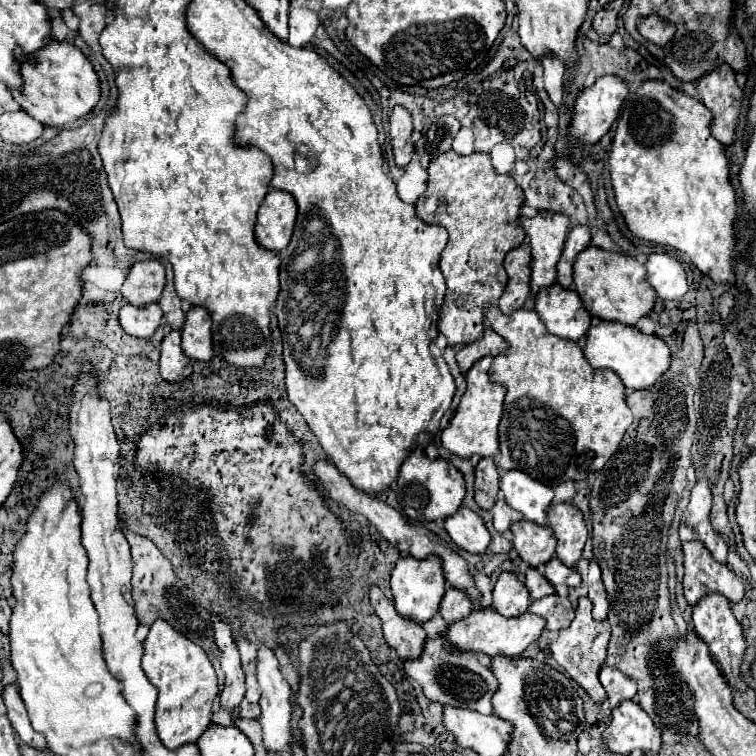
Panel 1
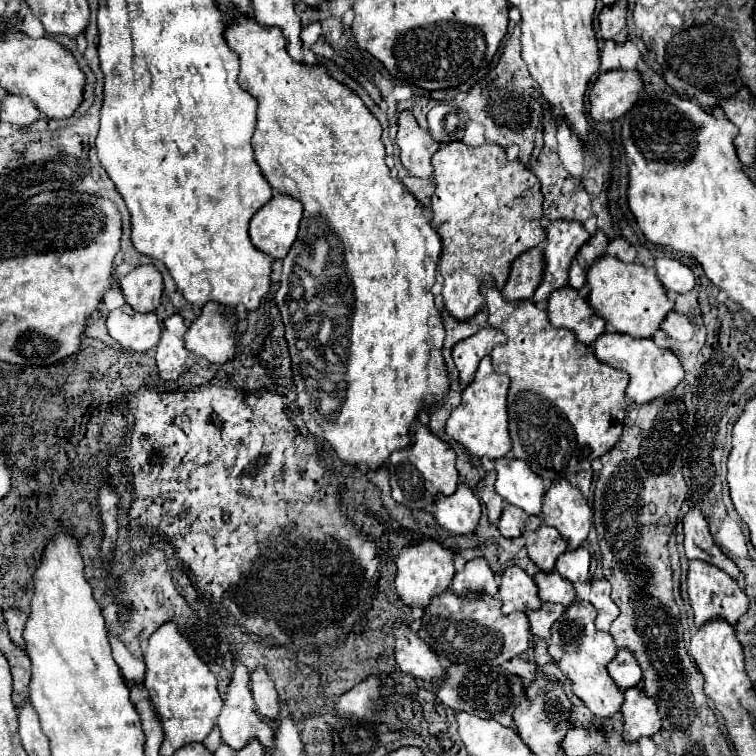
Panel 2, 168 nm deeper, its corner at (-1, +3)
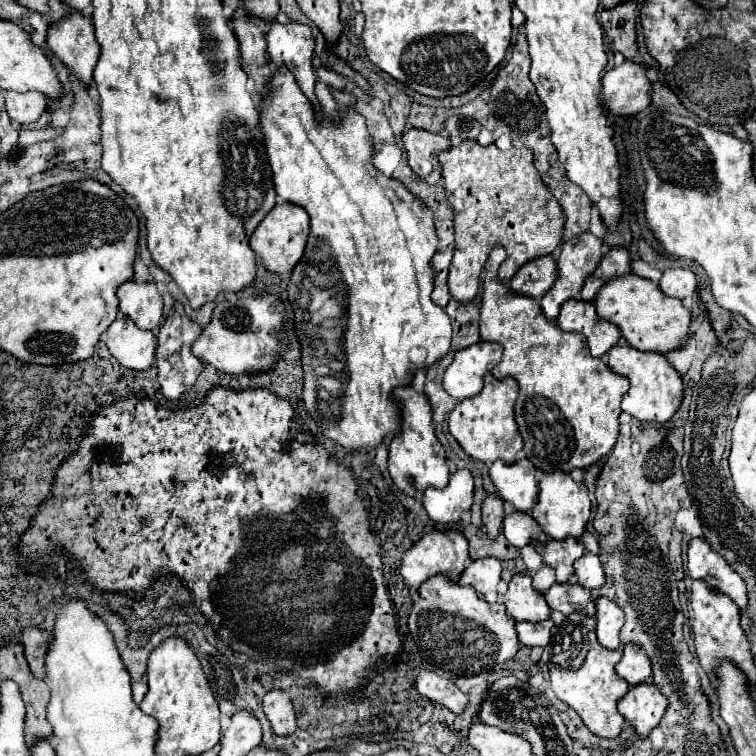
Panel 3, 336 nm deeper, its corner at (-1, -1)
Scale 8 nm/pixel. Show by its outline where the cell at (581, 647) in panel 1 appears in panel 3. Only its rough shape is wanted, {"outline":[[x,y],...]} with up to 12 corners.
{"outline":[[595,617],[553,625],[541,659],[589,731],[617,737],[629,685]]}

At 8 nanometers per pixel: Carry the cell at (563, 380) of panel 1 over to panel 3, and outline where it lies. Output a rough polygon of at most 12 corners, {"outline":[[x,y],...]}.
{"outline":[[485,263],[479,331],[519,383],[523,457],[587,469],[617,441],[627,377]]}

